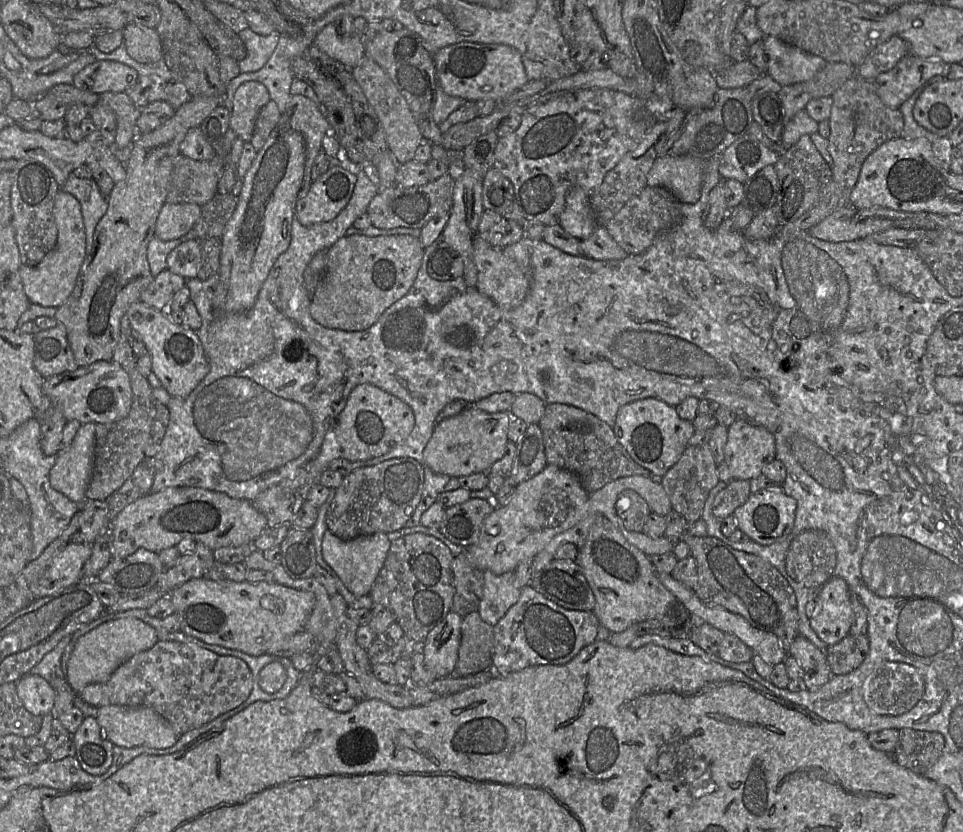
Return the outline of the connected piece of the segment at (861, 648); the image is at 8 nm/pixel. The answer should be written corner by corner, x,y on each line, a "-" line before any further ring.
849,634
843,640
827,650
827,663
832,675
844,675
858,668
869,652
867,634
854,636

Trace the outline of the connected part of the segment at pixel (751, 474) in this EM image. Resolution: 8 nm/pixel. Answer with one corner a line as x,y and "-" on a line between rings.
736,420
729,426
724,462
727,463
734,480
751,480
759,477
774,459
776,459
776,445
770,431
744,420

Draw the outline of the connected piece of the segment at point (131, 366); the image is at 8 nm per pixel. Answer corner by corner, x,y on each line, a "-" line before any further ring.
137,359
125,360
121,365
130,379
132,404
128,415
118,421
95,425
93,473
86,490
87,500
106,500
128,479
145,457
153,458
160,451
169,423
169,411
163,404
155,404
152,388
136,368

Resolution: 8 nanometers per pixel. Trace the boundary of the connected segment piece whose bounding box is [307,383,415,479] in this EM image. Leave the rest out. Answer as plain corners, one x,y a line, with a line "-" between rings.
359,384
351,391
344,409
326,433
320,451
307,462
310,463
311,473
319,479
330,462
338,458
366,461
384,455
410,435
414,424
412,409
401,399
375,385

